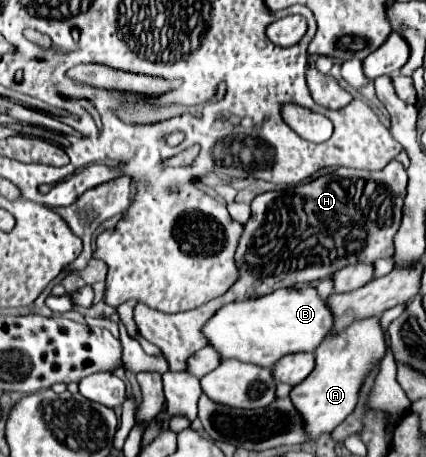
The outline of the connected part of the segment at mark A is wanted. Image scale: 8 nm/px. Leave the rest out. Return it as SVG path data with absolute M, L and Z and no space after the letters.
M365 317L353 321L347 329L327 335L315 349L315 369L311 375L293 387L291 401L295 409L303 415L305 431L311 439L331 433L359 403L361 385L365 385L369 373L381 363L387 353L385 331L379 317Z

